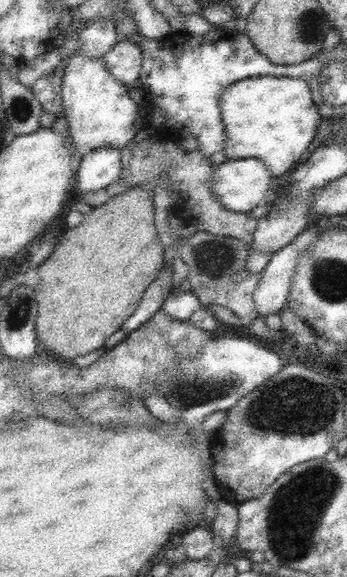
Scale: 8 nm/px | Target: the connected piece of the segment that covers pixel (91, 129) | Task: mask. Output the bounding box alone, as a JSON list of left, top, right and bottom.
[61,51,145,150]

